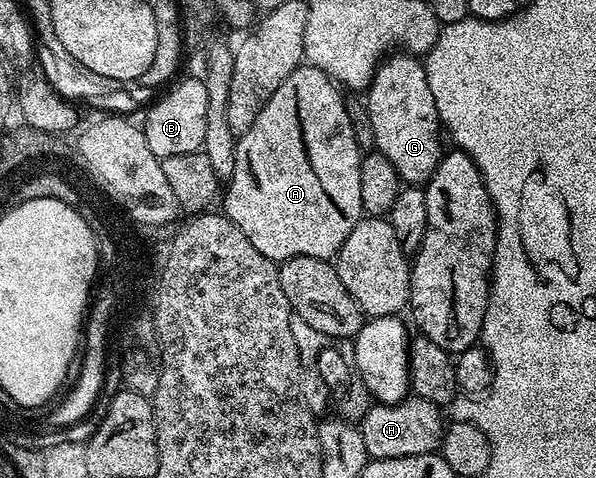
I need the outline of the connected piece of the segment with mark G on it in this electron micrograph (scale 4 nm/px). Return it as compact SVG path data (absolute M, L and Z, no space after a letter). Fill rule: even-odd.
M406 52L392 54L395 55L391 59L380 61L365 91L367 115L375 137L374 149L387 157L404 183L425 184L438 168L441 157L437 104L433 104L433 92L429 92L424 63Z

